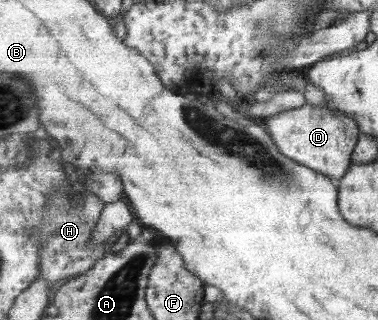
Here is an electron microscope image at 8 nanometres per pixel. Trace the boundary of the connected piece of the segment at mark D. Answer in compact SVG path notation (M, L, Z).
M306 104L298 109L277 113L262 122L272 134L281 153L336 182L343 179L352 167L352 157L362 134L355 119L340 110L330 109L328 105Z

